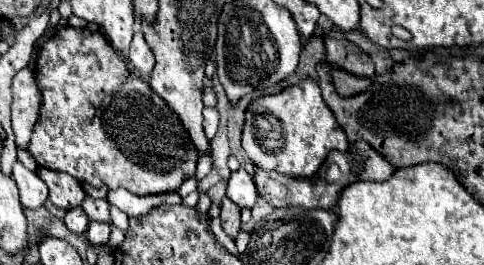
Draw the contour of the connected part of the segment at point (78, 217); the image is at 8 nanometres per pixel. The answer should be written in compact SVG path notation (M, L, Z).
M73 208L65 214L65 224L71 232L77 232L77 234L83 234L87 230L87 224L89 224L89 218L87 214L83 212L83 208Z

